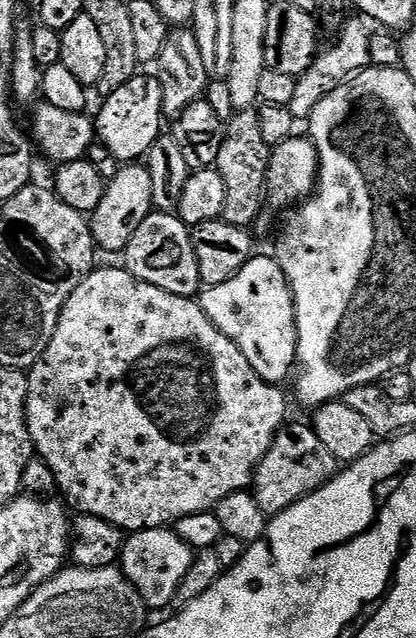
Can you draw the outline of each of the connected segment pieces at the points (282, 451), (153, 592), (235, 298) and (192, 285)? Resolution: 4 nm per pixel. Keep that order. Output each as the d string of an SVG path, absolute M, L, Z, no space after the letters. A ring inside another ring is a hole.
M284 435L273 441L270 451L264 455L253 475L253 499L270 516L288 509L304 495L316 492L328 478L323 460L304 441Z
M166 530L133 532L125 539L122 559L118 564L120 580L134 589L135 595L145 600L152 608L164 608L177 599L180 583L186 578L194 563L193 549L179 536ZM124 558L124 561L123 561Z
M253 255L247 260L236 275L228 280L213 283L213 288L208 288L204 293L201 291L200 308L204 311L203 319L213 324L228 340L236 343L235 351L241 357L245 356L247 367L251 368L261 380L276 386L288 376L288 371L293 371L296 364L296 334L295 331L284 332L284 327L295 325L294 306L292 305L292 290L284 278L284 271L276 265L271 255Z
M153 214L134 230L130 244L124 251L122 263L128 267L127 275L136 277L140 283L160 288L173 296L188 298L192 291L197 291L196 279L202 276L198 256L192 253L192 248L194 249L194 244L190 239L189 225L183 224L179 216Z

